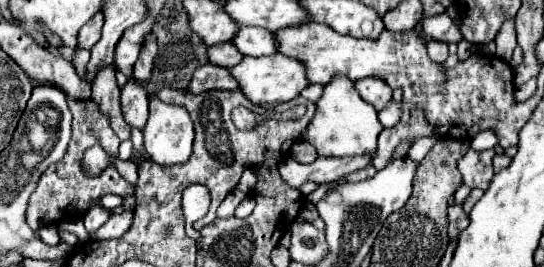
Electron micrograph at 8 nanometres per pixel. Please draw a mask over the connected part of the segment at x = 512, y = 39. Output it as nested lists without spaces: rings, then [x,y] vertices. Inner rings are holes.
[[[514,17],[510,21],[502,23],[502,29],[498,29],[498,37],[494,39],[496,43],[496,55],[502,57],[504,61],[512,59],[512,51],[516,47],[516,33],[514,33]]]

